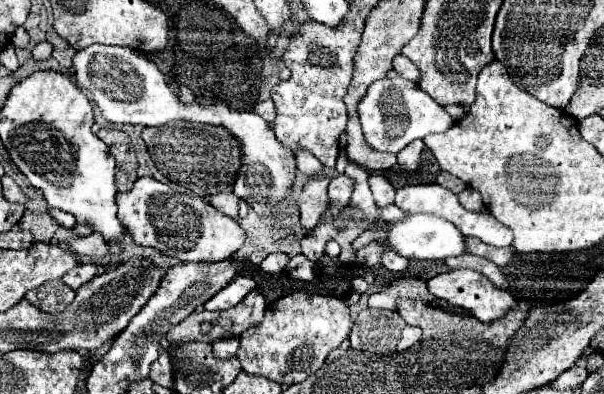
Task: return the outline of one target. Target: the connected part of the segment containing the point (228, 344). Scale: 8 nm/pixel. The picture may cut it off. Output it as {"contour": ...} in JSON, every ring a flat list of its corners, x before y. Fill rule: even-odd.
{"contour":[[239,338,216,340,212,343,213,354,217,354,217,358,233,358,237,346,239,346]]}

